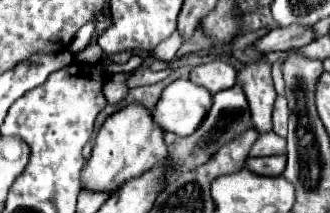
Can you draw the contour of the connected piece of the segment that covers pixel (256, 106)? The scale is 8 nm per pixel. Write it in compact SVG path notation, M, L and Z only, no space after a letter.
M267 52L263 54L263 60L257 64L245 64L243 70L239 70L237 82L245 92L245 98L249 102L251 110L251 120L253 126L259 130L259 134L269 132L273 128L271 122L271 112L273 112L273 102L277 98L277 92L273 88L271 67L276 61L285 61L289 52Z

